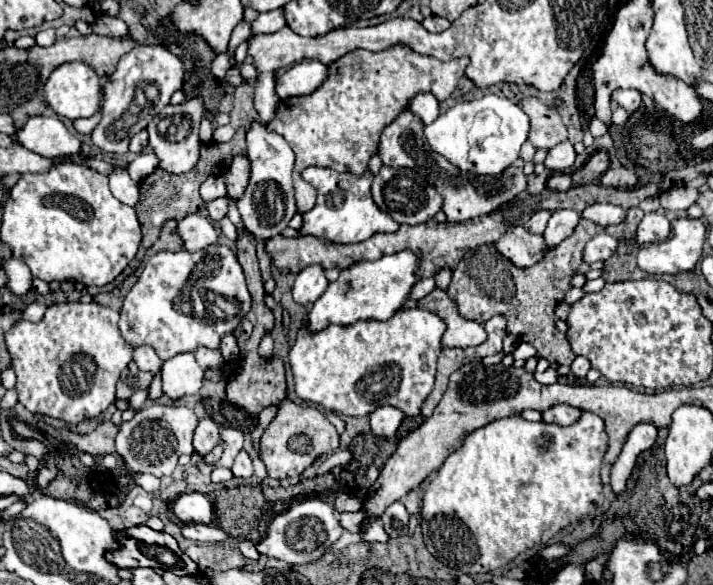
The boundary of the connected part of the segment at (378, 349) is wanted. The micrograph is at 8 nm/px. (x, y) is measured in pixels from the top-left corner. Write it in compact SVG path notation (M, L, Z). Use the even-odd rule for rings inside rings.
M426 308L398 310L390 320L360 320L350 326L330 324L328 328L312 334L310 324L304 320L298 338L290 350L290 366L294 374L296 394L302 400L320 404L336 414L364 416L374 412L378 406L396 406L406 416L418 416L420 406L430 394L436 376L436 360L442 350L442 336L446 332L446 322Z

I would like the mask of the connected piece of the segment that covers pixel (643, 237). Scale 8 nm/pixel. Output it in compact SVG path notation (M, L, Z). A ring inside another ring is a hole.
M656 210L642 218L642 222L638 226L636 244L644 246L644 244L652 244L652 242L662 242L662 240L666 240L668 234L670 234L670 220L664 216L662 210Z

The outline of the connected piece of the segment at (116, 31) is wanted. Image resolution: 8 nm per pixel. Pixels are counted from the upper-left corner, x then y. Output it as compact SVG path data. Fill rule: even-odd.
M100 14L96 18L96 22L92 24L92 30L94 30L94 34L100 34L100 36L114 36L114 38L128 36L128 26L120 18L114 18L108 14Z

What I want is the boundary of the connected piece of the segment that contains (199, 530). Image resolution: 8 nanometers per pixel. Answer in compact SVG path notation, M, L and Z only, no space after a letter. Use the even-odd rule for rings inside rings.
M182 524L182 536L200 544L214 544L214 542L224 542L230 540L230 536L216 526L206 526L206 524Z

